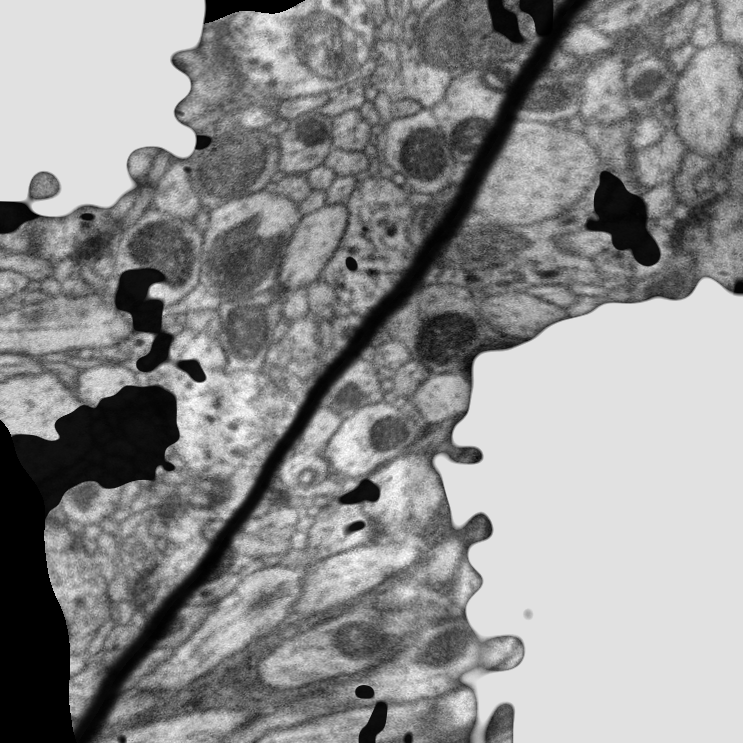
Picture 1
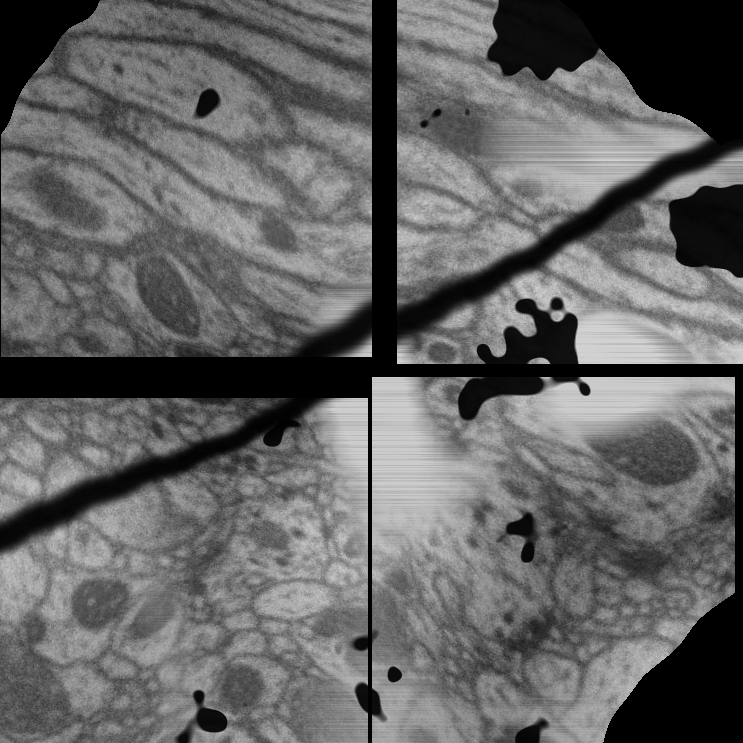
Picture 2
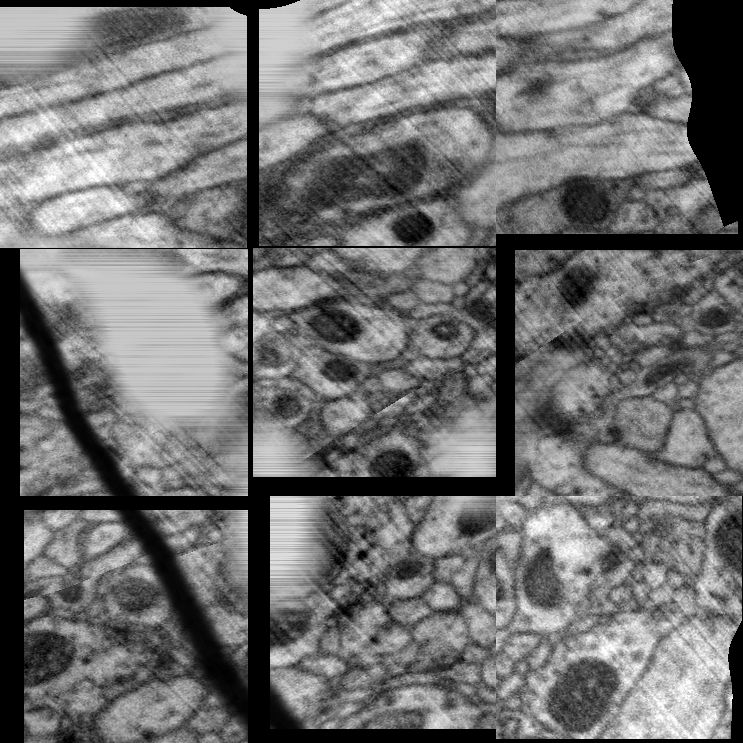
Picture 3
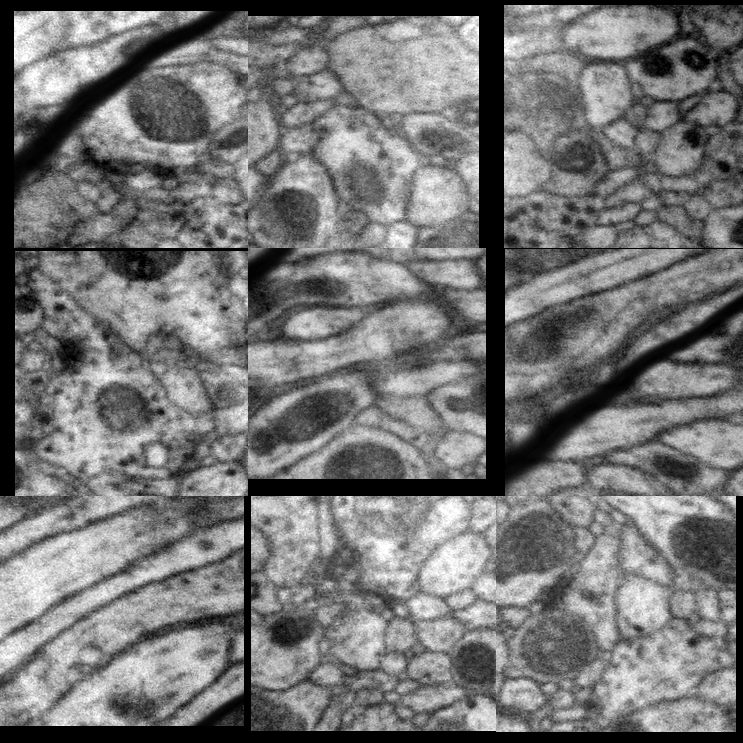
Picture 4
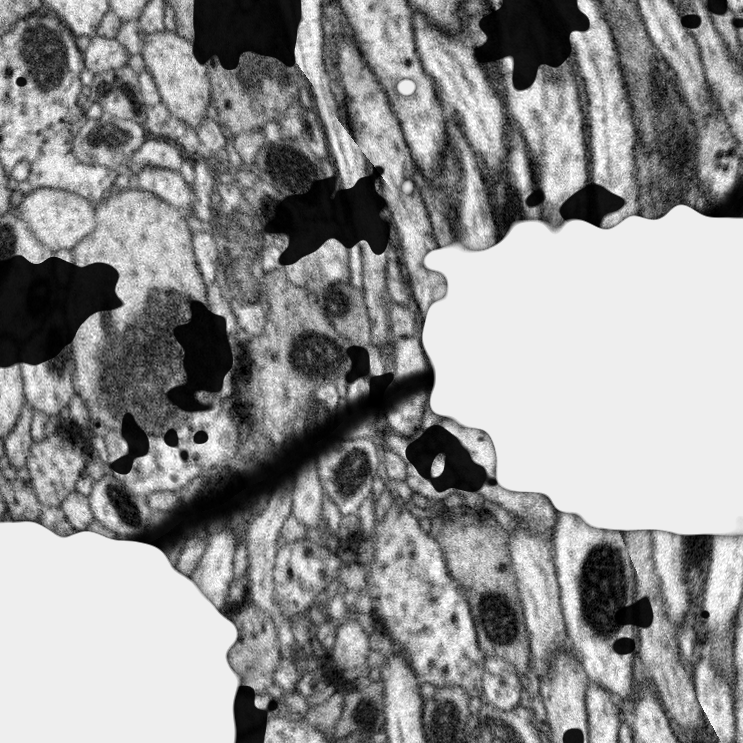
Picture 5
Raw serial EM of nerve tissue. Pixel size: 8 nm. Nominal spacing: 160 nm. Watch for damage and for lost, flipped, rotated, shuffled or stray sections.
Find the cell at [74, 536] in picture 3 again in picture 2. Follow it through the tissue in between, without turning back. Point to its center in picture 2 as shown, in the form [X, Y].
[23, 447]

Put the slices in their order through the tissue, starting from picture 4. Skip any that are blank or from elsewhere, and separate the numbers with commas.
4, 2, 1, 3, 5

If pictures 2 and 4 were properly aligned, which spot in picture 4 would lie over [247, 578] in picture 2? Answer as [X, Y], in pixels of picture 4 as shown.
[409, 560]

